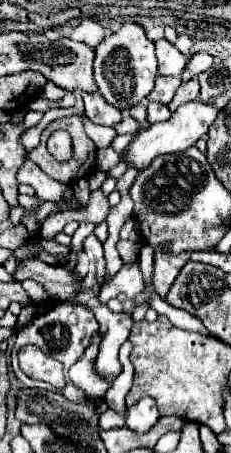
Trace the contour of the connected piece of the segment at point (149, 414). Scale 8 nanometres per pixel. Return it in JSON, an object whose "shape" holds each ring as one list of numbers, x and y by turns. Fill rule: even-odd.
{"shape":[[144,397,140,399,136,405,132,405,128,409,128,415,126,415,126,425,132,429,132,431,138,431,138,433,146,433,150,431,156,421,160,419,160,413,156,409,156,403,150,399,150,397]]}

